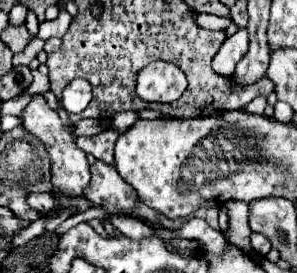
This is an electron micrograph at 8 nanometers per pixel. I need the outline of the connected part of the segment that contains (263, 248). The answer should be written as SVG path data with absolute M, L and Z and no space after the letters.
M252 234L250 240L252 240L252 248L254 248L258 254L262 254L262 256L266 256L266 254L270 252L270 248L272 248L270 240L268 240L266 236L262 236L262 234Z

